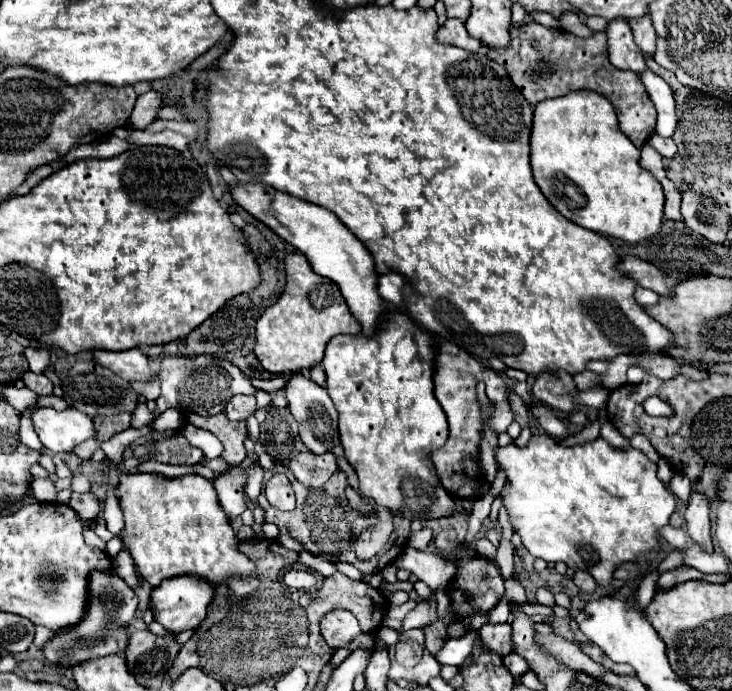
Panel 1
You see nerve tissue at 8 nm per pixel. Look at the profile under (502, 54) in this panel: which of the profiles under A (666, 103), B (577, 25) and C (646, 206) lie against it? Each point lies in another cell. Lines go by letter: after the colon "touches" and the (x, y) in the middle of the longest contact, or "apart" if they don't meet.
A: touches (651, 101)
B: touches (575, 34)
C: touches (603, 97)

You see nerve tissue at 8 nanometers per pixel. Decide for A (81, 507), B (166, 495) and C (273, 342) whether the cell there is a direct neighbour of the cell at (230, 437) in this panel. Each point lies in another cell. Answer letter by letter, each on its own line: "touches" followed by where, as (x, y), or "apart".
A: apart
B: apart
C: apart

